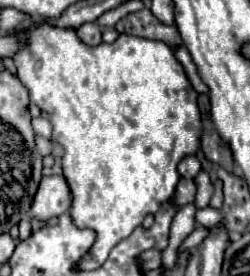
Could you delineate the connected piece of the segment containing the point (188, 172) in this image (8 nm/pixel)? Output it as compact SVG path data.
M186 156L180 164L178 164L178 172L180 176L196 176L200 172L200 162L196 156Z

